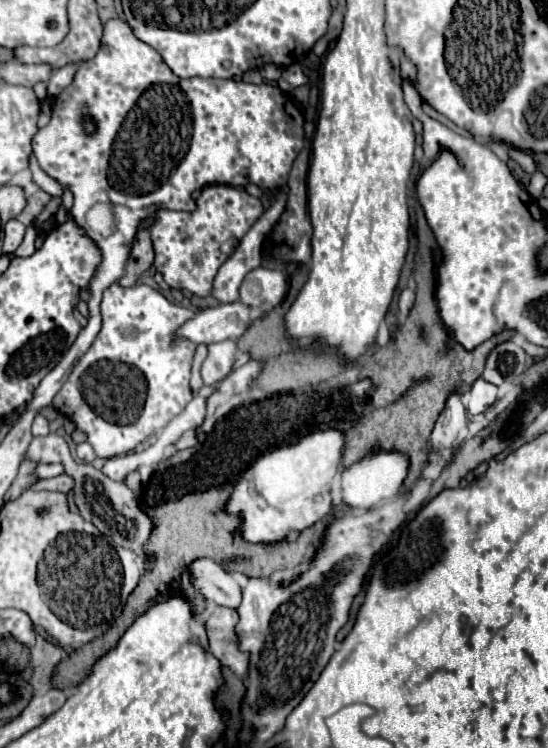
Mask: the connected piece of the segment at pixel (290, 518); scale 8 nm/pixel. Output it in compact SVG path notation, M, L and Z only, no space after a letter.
M328 429L328 431L314 431L306 437L302 437L298 443L290 447L278 447L272 453L266 453L258 459L236 483L234 493L228 501L228 511L238 515L242 519L242 537L250 543L274 543L284 537L296 539L296 535L304 529L314 525L320 519L326 519L326 515L332 509L332 497L330 497L330 485L334 483L334 477L338 475L340 465L340 453L344 447L344 435L340 431Z

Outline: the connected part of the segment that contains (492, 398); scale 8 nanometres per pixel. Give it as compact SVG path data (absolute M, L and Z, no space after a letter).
M476 379L470 391L466 391L466 407L472 415L486 413L498 399L498 387L486 383L484 379Z

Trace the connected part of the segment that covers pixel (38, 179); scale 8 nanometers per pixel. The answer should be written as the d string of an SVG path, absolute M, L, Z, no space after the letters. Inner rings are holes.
M30 155L30 171L32 171L34 183L36 183L42 191L50 193L52 197L60 197L60 195L62 195L62 187L60 187L60 183L54 181L46 171L40 169L40 165L38 165L38 161L36 161L34 155Z

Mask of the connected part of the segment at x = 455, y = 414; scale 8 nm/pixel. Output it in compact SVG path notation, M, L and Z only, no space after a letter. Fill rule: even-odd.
M454 393L450 395L450 399L446 401L446 407L442 411L442 415L436 421L436 427L430 435L430 447L434 453L444 453L446 449L452 447L452 441L456 437L456 433L466 425L464 419L464 405L462 405L462 395Z

